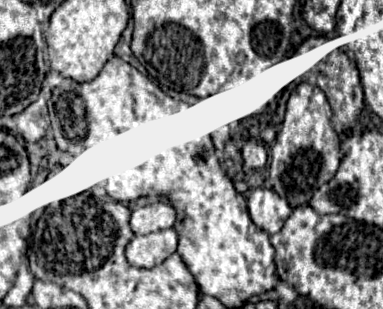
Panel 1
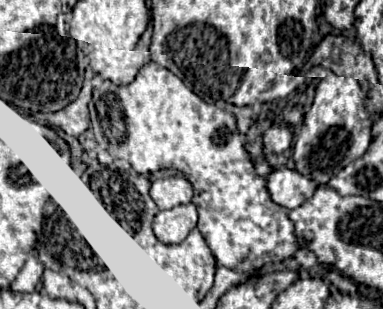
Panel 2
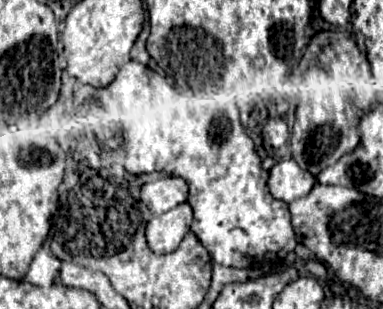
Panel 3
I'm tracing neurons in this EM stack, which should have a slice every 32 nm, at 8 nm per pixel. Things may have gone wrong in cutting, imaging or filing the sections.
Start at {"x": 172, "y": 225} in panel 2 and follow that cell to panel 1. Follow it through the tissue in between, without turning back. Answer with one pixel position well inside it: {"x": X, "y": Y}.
{"x": 146, "y": 251}

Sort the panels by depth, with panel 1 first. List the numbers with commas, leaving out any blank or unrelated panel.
1, 2, 3

